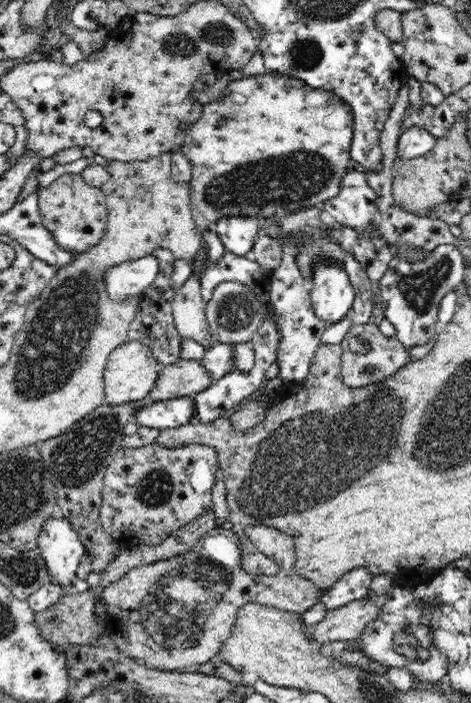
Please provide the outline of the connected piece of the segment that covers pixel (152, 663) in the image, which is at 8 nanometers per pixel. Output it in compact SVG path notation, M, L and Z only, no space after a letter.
M260 525L247 526L245 533L250 541L258 546L260 552L264 552L262 544L288 544L288 556L284 560L286 564L280 564L280 574L254 575L246 573L240 567L242 550L240 550L238 535L233 530L216 526L209 533L201 536L190 551L168 558L168 560L152 562L146 566L136 566L136 568L128 570L116 582L111 582L104 587L102 601L108 606L104 618L106 632L115 645L126 656L132 657L150 668L181 672L204 664L218 654L220 646L232 634L238 610L246 602L257 602L300 614L310 610L319 601L318 598L324 591L312 581L296 573L293 538L281 530Z

